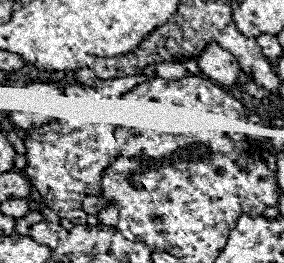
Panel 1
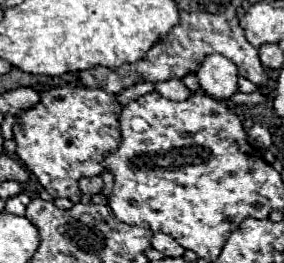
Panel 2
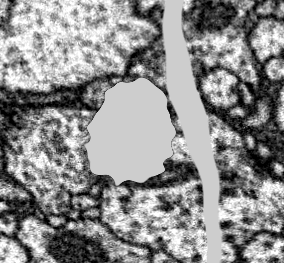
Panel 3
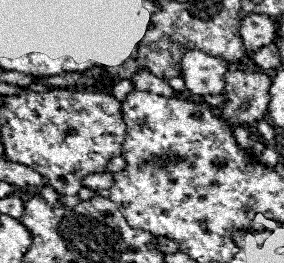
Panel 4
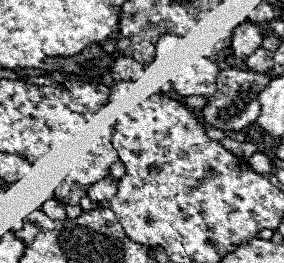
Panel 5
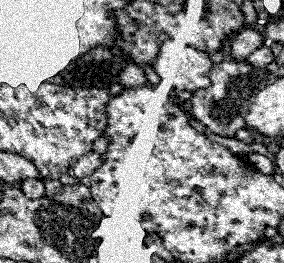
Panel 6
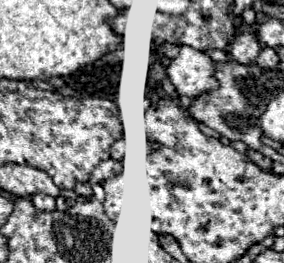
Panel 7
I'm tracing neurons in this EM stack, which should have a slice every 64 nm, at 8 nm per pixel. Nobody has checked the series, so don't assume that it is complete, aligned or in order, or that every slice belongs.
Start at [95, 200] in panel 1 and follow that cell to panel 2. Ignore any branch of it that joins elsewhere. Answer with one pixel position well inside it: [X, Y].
[89, 186]

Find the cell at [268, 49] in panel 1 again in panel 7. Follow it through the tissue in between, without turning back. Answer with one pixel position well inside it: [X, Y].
[268, 57]

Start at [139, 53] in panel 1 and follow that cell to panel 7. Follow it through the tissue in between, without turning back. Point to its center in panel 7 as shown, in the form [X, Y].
[208, 24]

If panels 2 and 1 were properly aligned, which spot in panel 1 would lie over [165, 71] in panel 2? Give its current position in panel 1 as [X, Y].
[161, 55]

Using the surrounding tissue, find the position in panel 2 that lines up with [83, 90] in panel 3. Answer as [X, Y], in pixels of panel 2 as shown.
[93, 73]

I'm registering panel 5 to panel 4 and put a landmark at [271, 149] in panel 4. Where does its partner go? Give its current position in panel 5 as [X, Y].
[262, 151]

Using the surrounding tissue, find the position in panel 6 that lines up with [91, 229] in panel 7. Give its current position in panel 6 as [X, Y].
[83, 220]

